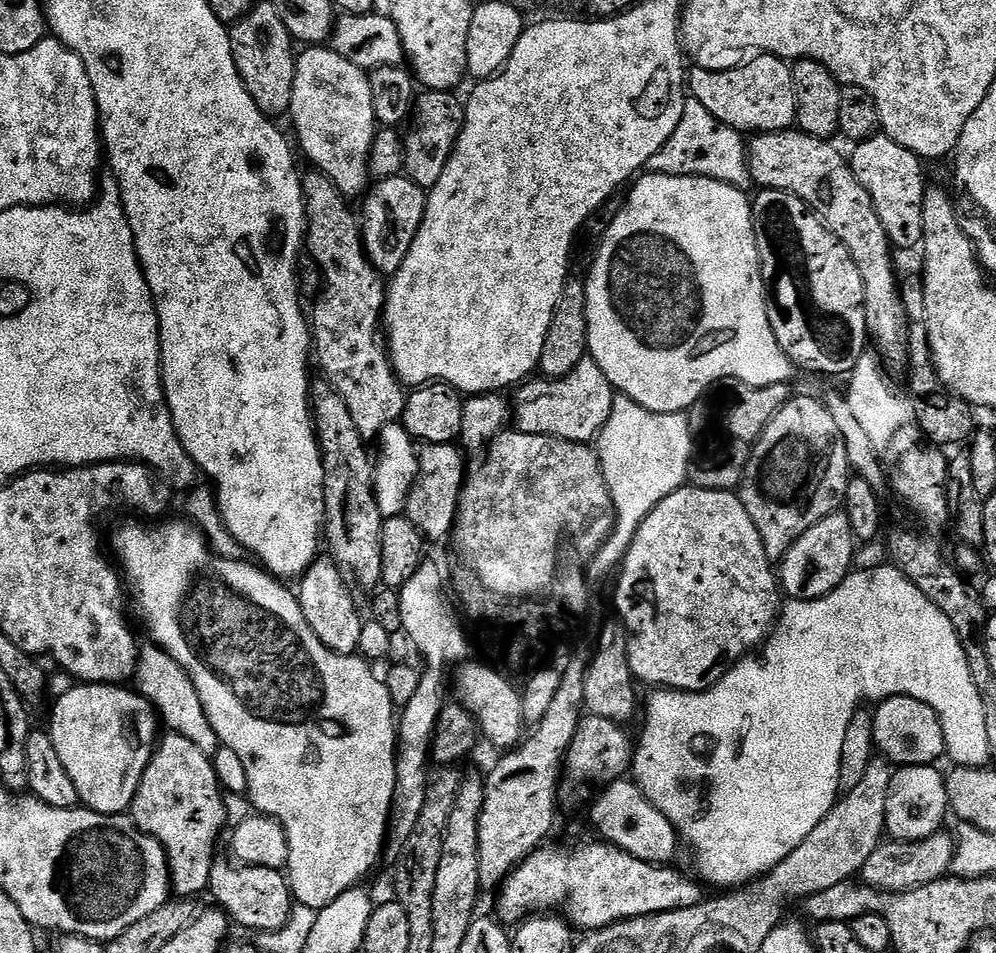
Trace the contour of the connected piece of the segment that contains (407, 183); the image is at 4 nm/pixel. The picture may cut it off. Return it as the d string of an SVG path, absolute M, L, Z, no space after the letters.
M404 174L389 180L375 181L367 189L366 195L363 197L364 216L362 212L364 252L377 272L395 274L402 266L402 262L422 226L425 199L425 189L419 188Z

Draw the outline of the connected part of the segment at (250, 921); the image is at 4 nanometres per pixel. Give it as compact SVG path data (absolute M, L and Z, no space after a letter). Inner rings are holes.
M217 859L210 870L208 892L217 900L213 901L227 912L233 925L241 924L242 927L249 928L252 934L282 930L294 909L294 897L287 875L274 868L232 868L233 861L228 860Z

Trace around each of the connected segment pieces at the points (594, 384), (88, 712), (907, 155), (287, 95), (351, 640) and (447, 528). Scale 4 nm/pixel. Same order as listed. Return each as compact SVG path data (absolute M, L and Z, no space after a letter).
M591 358L578 362L570 374L557 380L529 378L515 392L516 397L510 400L510 416L515 431L586 445L591 445L603 432L617 398L611 382L606 374L602 374L602 366Z
M77 683L68 694L54 700L52 725L46 728L54 742L54 750L58 750L58 758L62 758L62 766L66 766L66 774L70 774L70 782L74 782L74 790L78 790L80 804L91 812L107 816L124 814L131 809L138 782L158 744L156 708L139 692L124 687L128 686Z
M883 134L859 141L853 148L856 149L850 152L852 173L856 175L858 182L862 182L866 194L870 194L870 202L874 202L878 218L882 218L882 230L886 230L893 249L919 249L924 242L922 208L926 191L923 168L925 165L921 157L906 150L906 146L898 146L898 142Z
M257 2L241 20L231 25L228 37L230 38L230 50L234 54L234 66L238 66L238 74L242 78L250 98L254 98L258 110L262 110L264 115L269 118L285 115L288 112L294 90L298 52L297 49L292 49L294 41L286 30L286 22L282 22L282 18L278 18L278 10L270 2Z
M317 558L303 576L299 577L298 595L302 614L306 614L306 622L310 622L310 630L318 634L318 638L332 652L339 656L353 655L359 649L360 639L365 621L360 618L356 609L356 600L348 589L349 581L339 564L331 558Z
M455 443L425 444L419 449L420 469L414 486L408 495L406 515L414 526L424 535L429 545L440 544L453 535L456 527L456 511L460 501L460 491L464 489L466 468L464 472L465 453Z

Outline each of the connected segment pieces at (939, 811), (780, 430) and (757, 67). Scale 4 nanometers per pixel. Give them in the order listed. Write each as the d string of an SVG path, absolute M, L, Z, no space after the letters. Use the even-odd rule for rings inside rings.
M909 764L900 766L892 773L890 794L886 798L887 835L896 842L930 838L945 827L944 819L949 819L948 795L944 785L945 773L931 764Z
M793 395L777 410L764 433L751 445L748 465L738 489L742 506L746 506L746 514L750 514L750 518L754 518L754 526L758 526L758 534L768 559L773 562L783 561L790 546L794 546L794 542L798 542L798 538L802 538L810 526L841 511L849 479L846 442L842 442L842 433L823 399Z
M767 54L753 55L749 64L741 68L728 68L725 72L711 72L708 68L691 69L686 84L690 89L691 99L702 102L718 122L737 128L741 134L759 134L762 132L786 132L796 124L796 95L792 81L792 69L779 56Z

